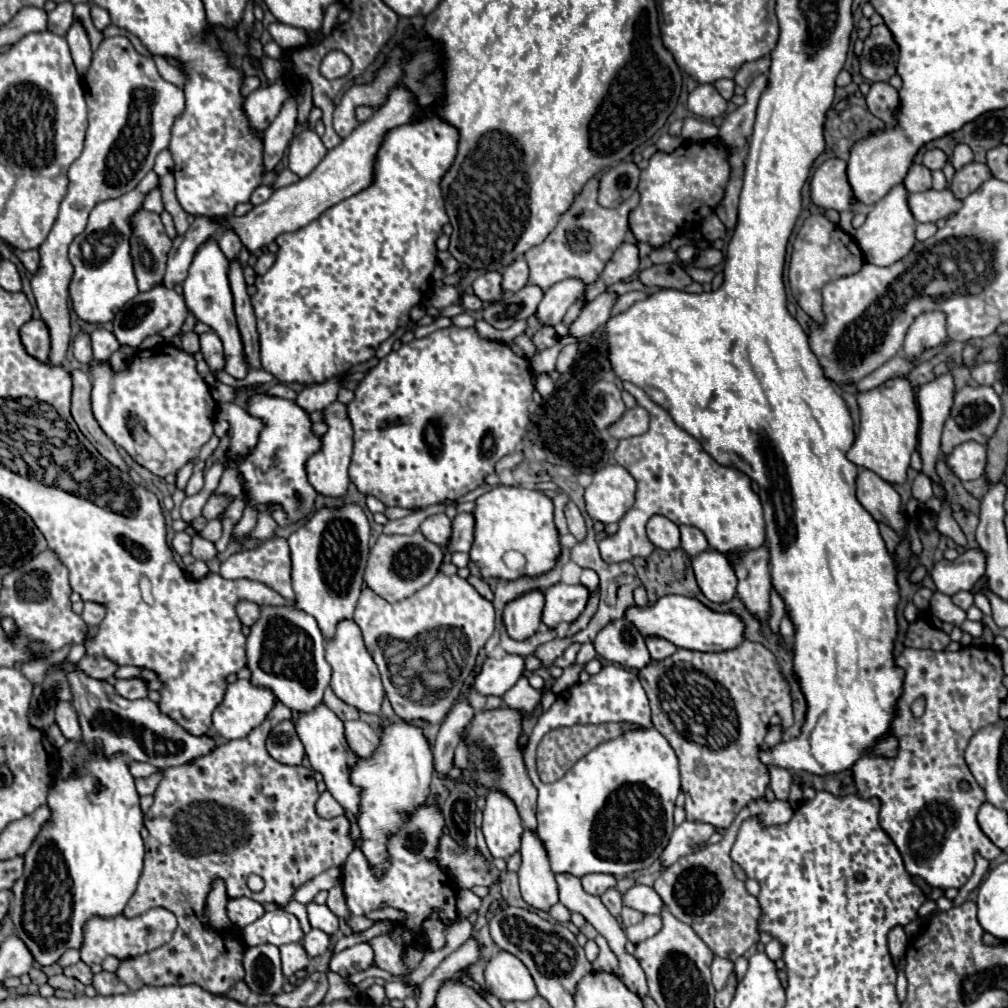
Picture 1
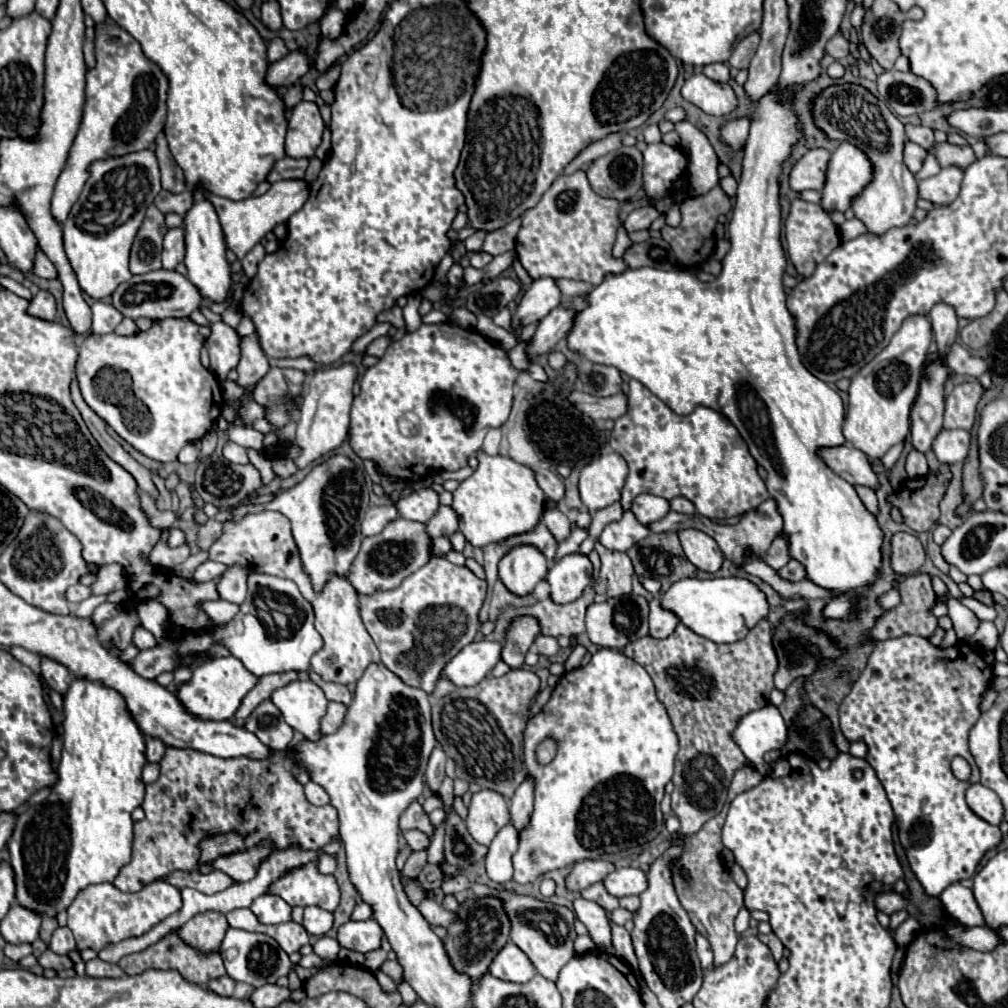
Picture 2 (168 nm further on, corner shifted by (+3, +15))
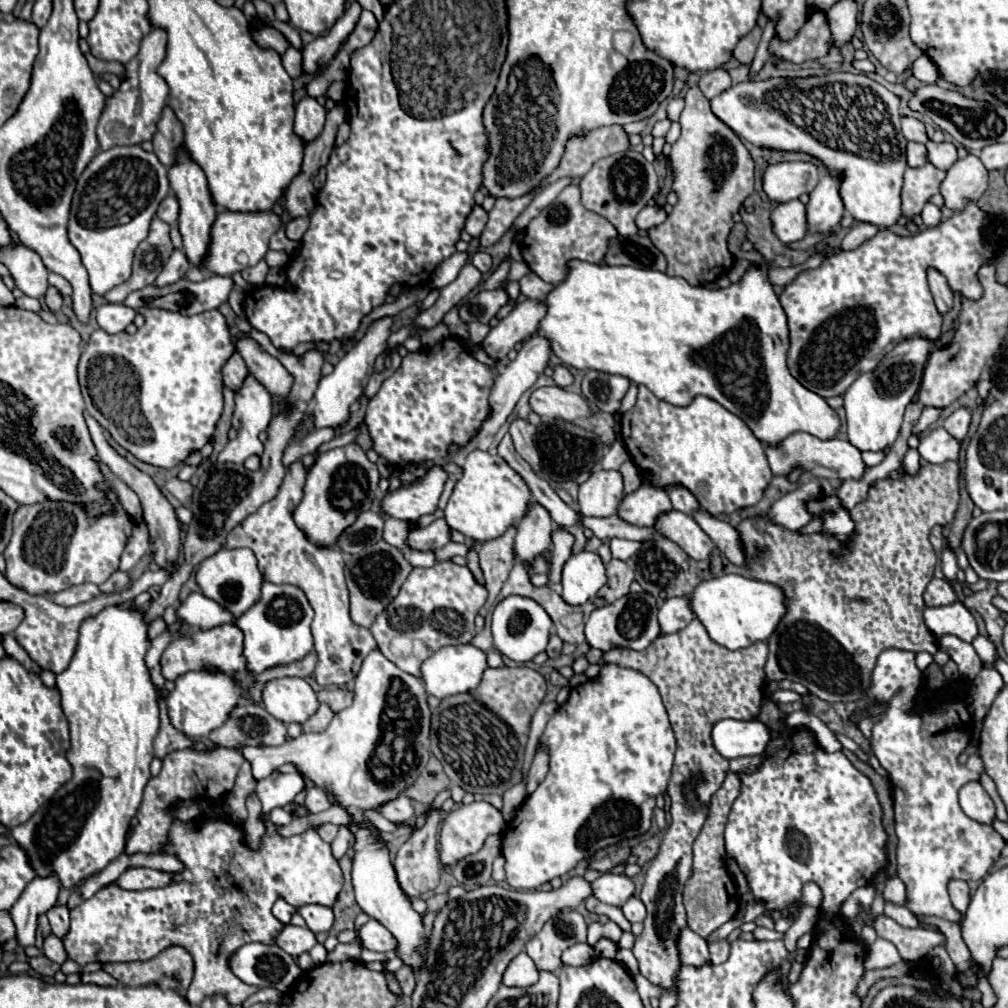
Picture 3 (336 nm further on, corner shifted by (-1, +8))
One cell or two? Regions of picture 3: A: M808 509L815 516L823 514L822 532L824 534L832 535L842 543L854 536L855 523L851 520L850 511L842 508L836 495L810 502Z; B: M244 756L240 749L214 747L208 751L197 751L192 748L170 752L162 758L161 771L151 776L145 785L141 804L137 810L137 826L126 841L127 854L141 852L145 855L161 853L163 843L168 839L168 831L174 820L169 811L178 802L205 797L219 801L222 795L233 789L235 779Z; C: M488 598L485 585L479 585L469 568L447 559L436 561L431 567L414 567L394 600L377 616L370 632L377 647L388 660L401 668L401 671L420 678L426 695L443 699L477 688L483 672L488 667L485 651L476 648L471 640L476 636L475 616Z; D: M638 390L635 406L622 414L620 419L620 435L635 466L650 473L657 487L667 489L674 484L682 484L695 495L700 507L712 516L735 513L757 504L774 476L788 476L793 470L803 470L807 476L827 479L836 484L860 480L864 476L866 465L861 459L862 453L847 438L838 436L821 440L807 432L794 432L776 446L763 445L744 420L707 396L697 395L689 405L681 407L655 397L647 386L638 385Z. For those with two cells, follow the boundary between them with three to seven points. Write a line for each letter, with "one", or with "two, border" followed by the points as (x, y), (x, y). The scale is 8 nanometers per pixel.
A: one
B: one
C: two, border (469, 643), (450, 644), (439, 647), (420, 664), (420, 677)
D: two, border (764, 445), (764, 454), (769, 470), (774, 475)

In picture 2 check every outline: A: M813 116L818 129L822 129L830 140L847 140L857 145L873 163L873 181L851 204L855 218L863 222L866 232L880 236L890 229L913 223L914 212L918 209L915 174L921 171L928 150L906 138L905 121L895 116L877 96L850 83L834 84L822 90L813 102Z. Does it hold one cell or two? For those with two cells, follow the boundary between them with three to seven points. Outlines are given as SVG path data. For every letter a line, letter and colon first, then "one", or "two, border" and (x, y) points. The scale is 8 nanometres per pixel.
A: two, border (907, 139), (903, 145), (903, 161), (914, 174)

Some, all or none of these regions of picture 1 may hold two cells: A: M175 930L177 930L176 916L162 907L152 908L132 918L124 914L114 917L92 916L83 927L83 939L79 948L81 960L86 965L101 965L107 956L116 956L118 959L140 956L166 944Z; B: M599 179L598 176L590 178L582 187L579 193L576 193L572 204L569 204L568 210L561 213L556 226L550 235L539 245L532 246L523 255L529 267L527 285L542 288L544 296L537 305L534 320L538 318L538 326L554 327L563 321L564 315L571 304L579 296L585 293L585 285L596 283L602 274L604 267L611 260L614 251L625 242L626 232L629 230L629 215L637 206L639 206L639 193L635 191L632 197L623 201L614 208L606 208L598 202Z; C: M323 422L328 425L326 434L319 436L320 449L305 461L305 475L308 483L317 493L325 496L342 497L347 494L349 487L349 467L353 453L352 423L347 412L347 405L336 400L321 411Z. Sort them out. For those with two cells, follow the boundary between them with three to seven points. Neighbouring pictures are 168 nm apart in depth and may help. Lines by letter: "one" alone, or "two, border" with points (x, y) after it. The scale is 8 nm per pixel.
A: one
B: two, border (585, 284), (576, 278), (561, 279), (544, 291)
C: one

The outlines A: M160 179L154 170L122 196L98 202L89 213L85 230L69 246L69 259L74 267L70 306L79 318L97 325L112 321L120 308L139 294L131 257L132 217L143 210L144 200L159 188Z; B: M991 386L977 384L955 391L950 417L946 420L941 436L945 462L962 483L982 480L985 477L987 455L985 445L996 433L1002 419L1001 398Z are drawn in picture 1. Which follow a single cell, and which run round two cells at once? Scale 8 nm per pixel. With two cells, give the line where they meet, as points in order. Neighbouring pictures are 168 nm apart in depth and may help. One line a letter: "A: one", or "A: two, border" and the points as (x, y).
A: one
B: two, border (984, 445), (978, 441), (964, 441), (956, 445), (945, 455)

